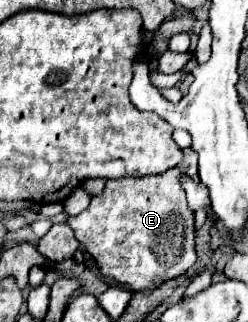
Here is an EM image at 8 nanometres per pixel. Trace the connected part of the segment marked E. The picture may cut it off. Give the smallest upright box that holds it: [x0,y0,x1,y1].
[64,148,198,294]

